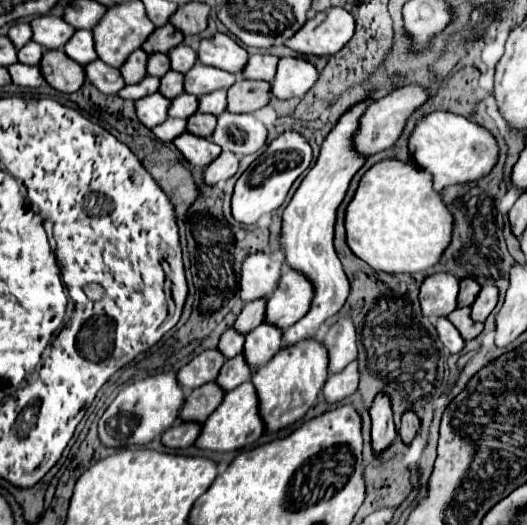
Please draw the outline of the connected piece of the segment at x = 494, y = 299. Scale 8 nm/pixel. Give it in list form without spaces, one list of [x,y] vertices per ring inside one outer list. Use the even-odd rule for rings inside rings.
[[[494,285],[482,287],[482,291],[478,293],[478,297],[472,305],[472,319],[486,321],[486,317],[492,313],[496,303],[498,303],[498,287],[494,287]]]

